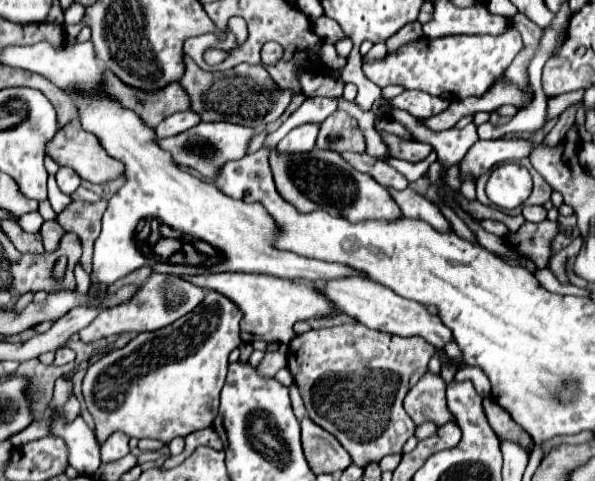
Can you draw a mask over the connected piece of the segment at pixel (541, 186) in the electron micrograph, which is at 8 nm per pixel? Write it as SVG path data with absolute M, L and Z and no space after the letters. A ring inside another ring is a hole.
M528 158L520 160L520 164L524 164L528 168L528 172L532 174L532 180L534 180L534 190L530 194L530 198L524 202L524 206L530 206L530 204L544 204L550 200L550 194L552 194L552 188L548 186L548 182L534 170L534 166L528 162Z

